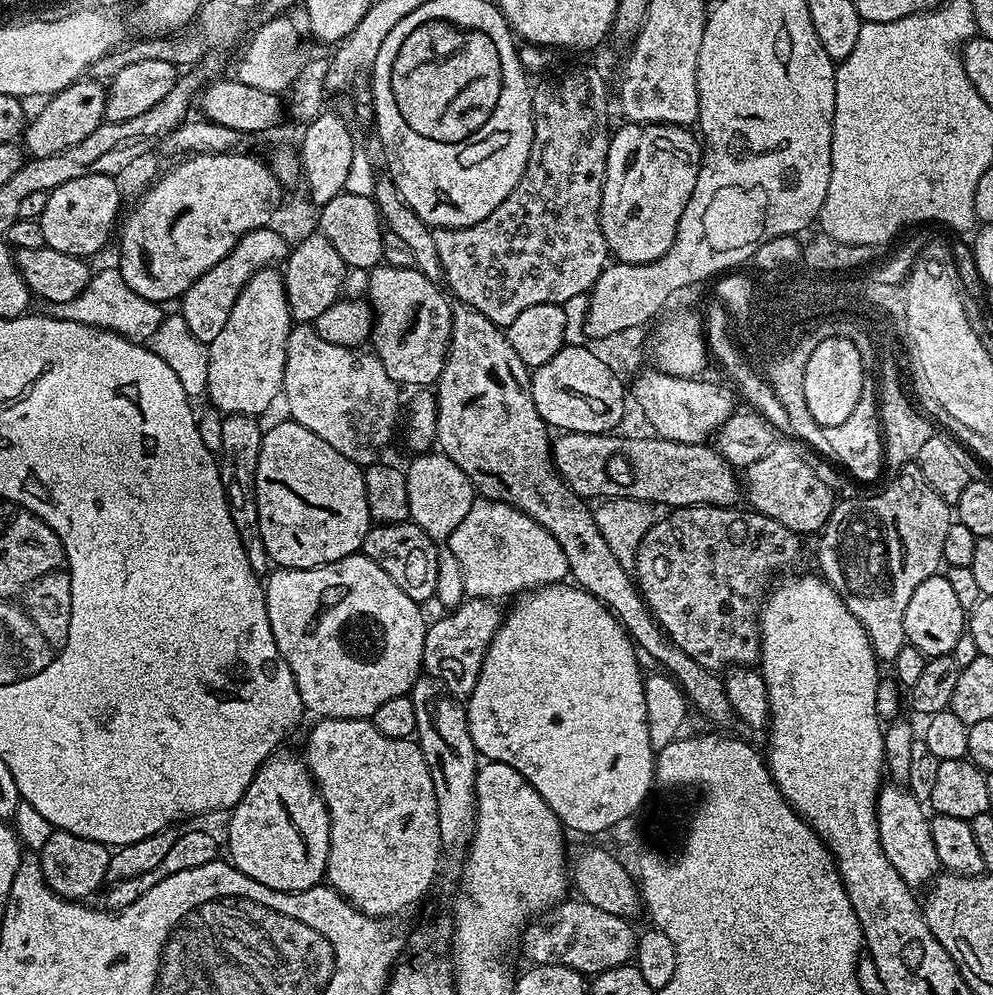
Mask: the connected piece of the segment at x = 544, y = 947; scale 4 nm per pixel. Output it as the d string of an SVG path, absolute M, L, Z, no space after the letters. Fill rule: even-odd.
M568 898L556 905L547 913L545 924L529 923L522 933L524 940L524 956L533 965L561 964L572 968L575 972L583 972L585 977L595 978L599 972L611 968L623 968L635 957L638 932L631 928L629 921L618 914L606 914L606 910L598 910L598 906L590 906L582 899Z

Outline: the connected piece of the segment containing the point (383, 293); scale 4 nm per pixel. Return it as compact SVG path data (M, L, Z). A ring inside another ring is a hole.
M384 262L371 269L367 276L366 300L374 313L370 344L373 344L375 356L399 386L435 385L448 360L452 343L452 304L449 297L437 281L426 278L414 266L399 268L397 264Z

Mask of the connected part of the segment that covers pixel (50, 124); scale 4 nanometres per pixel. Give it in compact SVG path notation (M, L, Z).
M78 79L66 86L66 90L47 97L43 101L44 109L33 120L31 117L27 121L22 133L22 148L29 157L46 158L64 152L70 146L78 146L82 138L94 134L94 130L98 130L98 126L105 123L108 89L103 83L100 85L98 81L88 79Z

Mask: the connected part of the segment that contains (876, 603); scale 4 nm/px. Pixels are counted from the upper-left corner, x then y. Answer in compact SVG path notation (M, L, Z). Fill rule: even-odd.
M904 470L897 476L900 477L893 484L886 485L877 496L864 496L861 500L841 499L818 536L824 543L820 548L824 557L820 560L819 575L840 595L842 602L846 602L846 610L862 622L880 662L891 662L898 650L902 650L906 642L902 626L906 605L926 578L941 571L946 532L954 523L953 509L934 494L919 471Z

